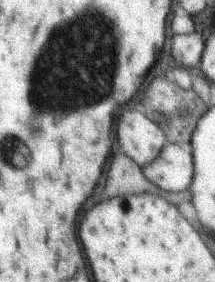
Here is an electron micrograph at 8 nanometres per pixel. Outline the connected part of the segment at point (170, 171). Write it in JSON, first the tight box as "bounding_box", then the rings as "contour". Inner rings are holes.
{"bounding_box":[141,143,193,193],"contour":[[[167,143],[150,164],[141,168],[141,172],[162,191],[180,193],[188,190],[193,178],[190,145]]]}

